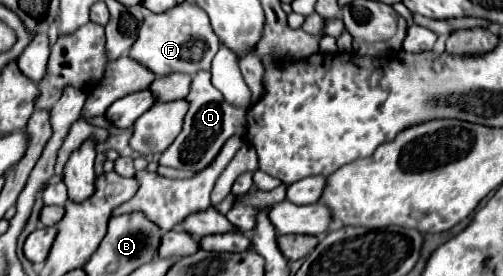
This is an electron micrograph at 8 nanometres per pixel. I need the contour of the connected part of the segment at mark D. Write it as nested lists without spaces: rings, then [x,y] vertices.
[[[197,72],[193,76],[187,100],[189,100],[191,106],[189,106],[189,112],[185,116],[183,130],[173,140],[173,144],[161,154],[159,164],[179,168],[179,170],[187,170],[187,172],[199,172],[207,164],[211,164],[211,160],[215,160],[215,156],[219,154],[219,150],[227,142],[227,138],[245,132],[247,108],[239,108],[239,106],[225,102],[223,94],[211,84],[209,72]]]

